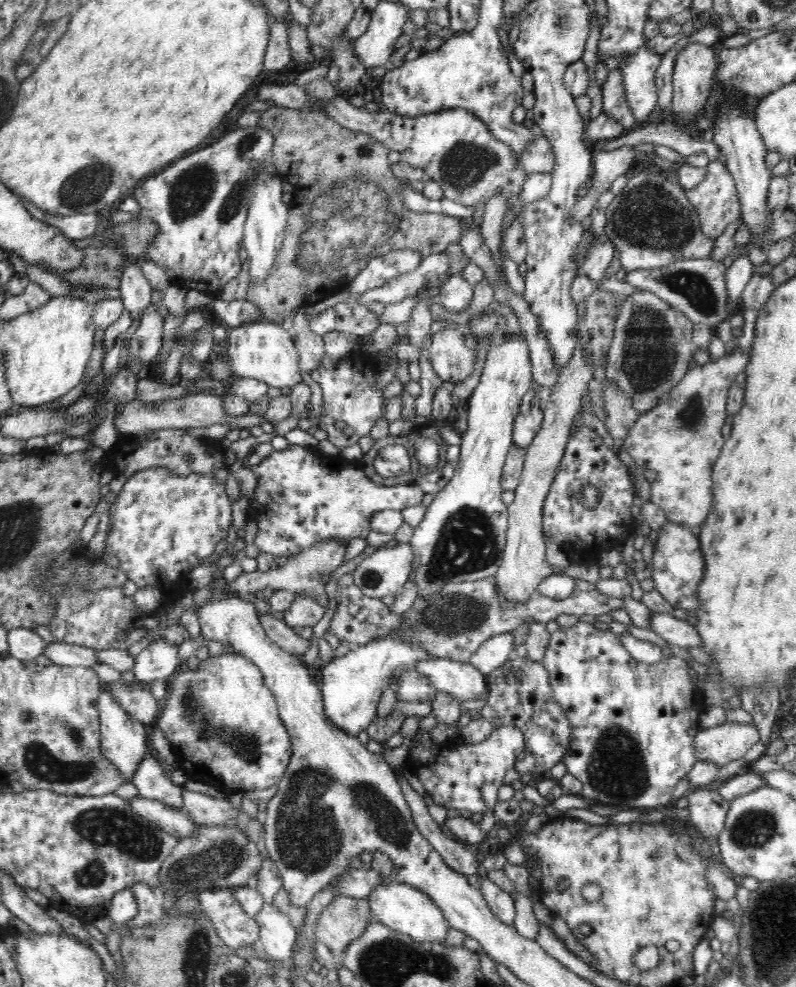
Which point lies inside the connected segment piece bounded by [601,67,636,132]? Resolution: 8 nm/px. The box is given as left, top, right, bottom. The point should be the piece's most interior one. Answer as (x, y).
(614, 97)

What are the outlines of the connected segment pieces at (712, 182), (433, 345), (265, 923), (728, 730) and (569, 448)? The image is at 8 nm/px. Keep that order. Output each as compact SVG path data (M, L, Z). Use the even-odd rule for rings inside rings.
M710 161L707 172L708 175L701 184L698 184L696 188L692 188L692 190L685 190L685 192L690 205L694 207L698 214L702 233L716 239L726 230L726 226L732 222L740 219L738 222L742 223L742 206L738 199L736 182L723 162Z
M450 327L437 331L427 344L436 374L447 383L466 380L474 370L475 349L466 347L464 335Z
M265 902L262 910L253 918L259 926L259 947L275 960L289 959L298 936L290 923L291 917L279 911L272 903Z
M724 722L701 729L693 741L698 761L722 767L743 758L759 740L759 730L753 724Z
M580 427L570 434L560 468L546 496L542 531L556 538L567 551L570 562L596 564L600 552L616 548L626 536L637 532L637 522L632 516L634 504L638 504L636 488L630 481L628 466L596 431ZM586 485L594 485L600 491L598 506L592 510L578 503L579 494ZM574 556L578 556L579 560L574 561Z

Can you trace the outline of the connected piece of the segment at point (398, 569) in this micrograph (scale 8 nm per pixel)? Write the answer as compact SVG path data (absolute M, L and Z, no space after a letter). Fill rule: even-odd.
M408 542L380 547L368 552L352 572L354 583L370 598L396 595L410 580L412 562L414 552Z

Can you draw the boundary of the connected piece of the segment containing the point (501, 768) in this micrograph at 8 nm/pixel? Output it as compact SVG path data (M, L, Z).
M496 725L495 729L480 744L464 744L462 740L448 739L436 744L430 737L430 731L419 729L415 734L416 746L409 751L408 761L416 762L418 769L415 775L425 786L425 790L433 798L434 804L440 804L447 810L459 810L464 814L490 812L494 810L498 800L498 787L504 786L504 775L513 768L518 755L525 749L524 732L514 725Z

